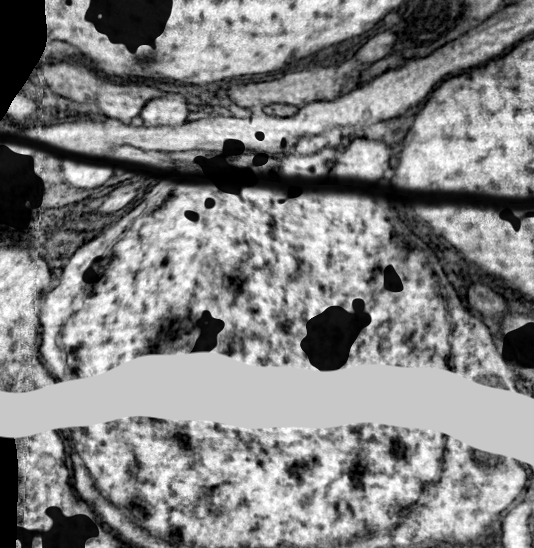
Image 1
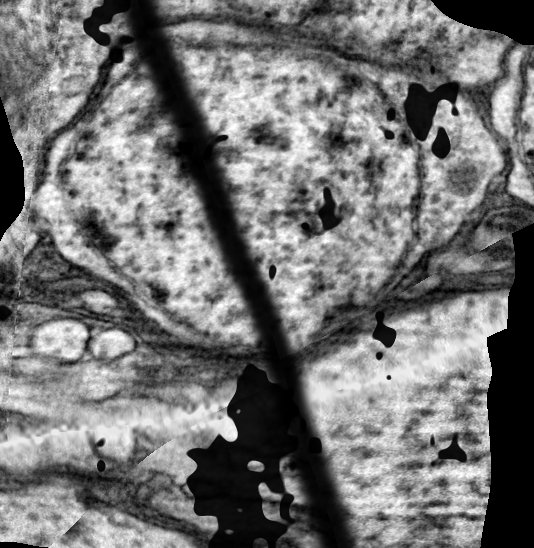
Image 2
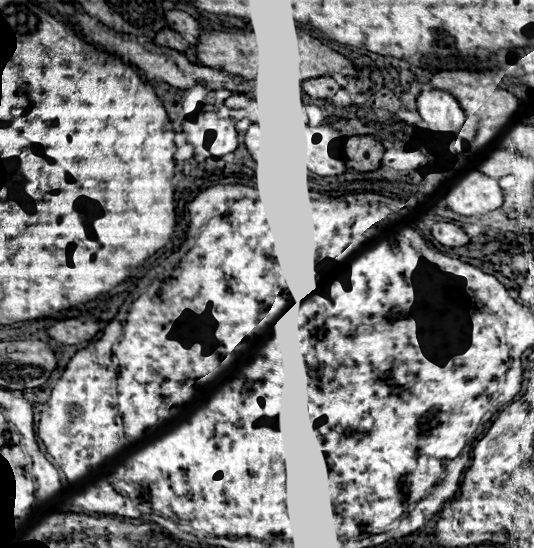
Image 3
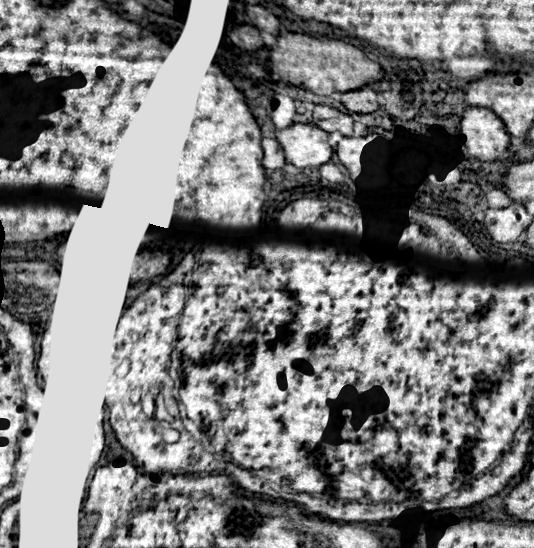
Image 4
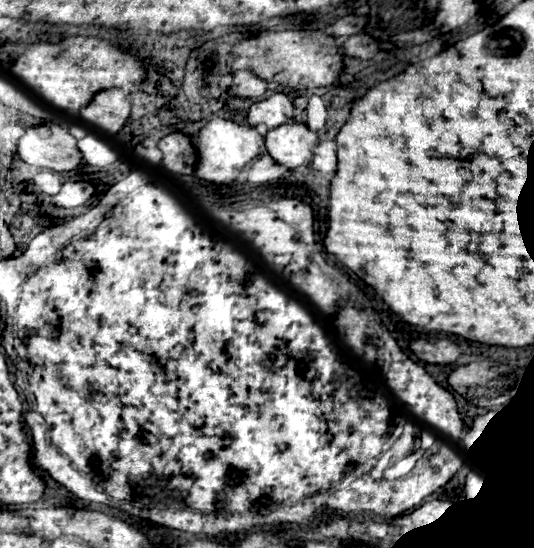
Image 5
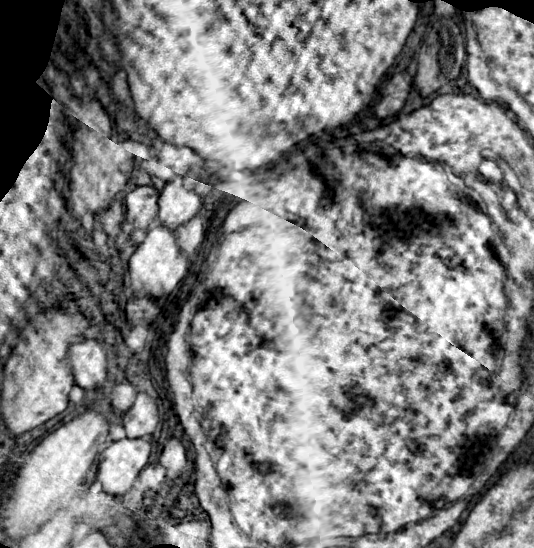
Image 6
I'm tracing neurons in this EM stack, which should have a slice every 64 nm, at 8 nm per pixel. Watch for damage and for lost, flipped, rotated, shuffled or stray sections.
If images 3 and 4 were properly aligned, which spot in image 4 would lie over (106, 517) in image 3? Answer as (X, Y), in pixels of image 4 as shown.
(188, 468)

